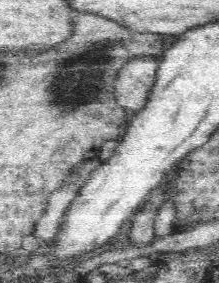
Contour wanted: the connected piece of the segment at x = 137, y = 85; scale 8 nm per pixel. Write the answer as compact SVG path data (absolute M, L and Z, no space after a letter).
M135 57L119 69L115 97L129 114L141 112L145 108L160 64L153 57Z

